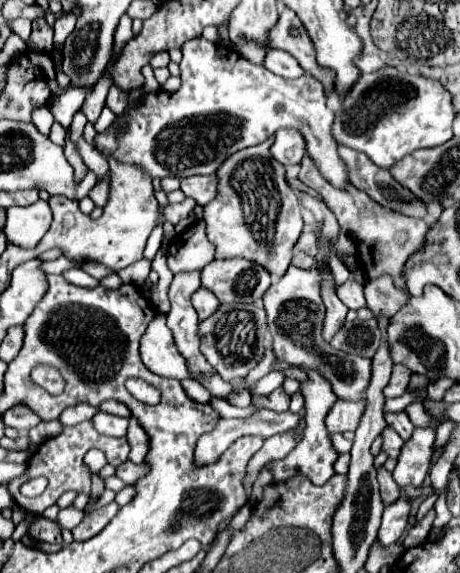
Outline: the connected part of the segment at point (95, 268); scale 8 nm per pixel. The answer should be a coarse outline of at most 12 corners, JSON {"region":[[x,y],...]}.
{"region":[[82,263],[82,269],[96,279],[112,273],[108,267],[94,263]]}

